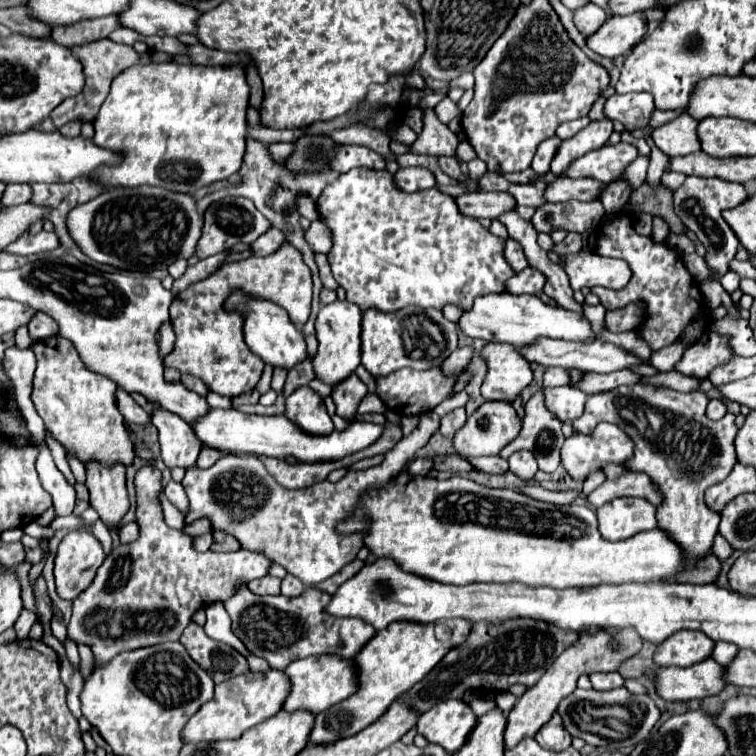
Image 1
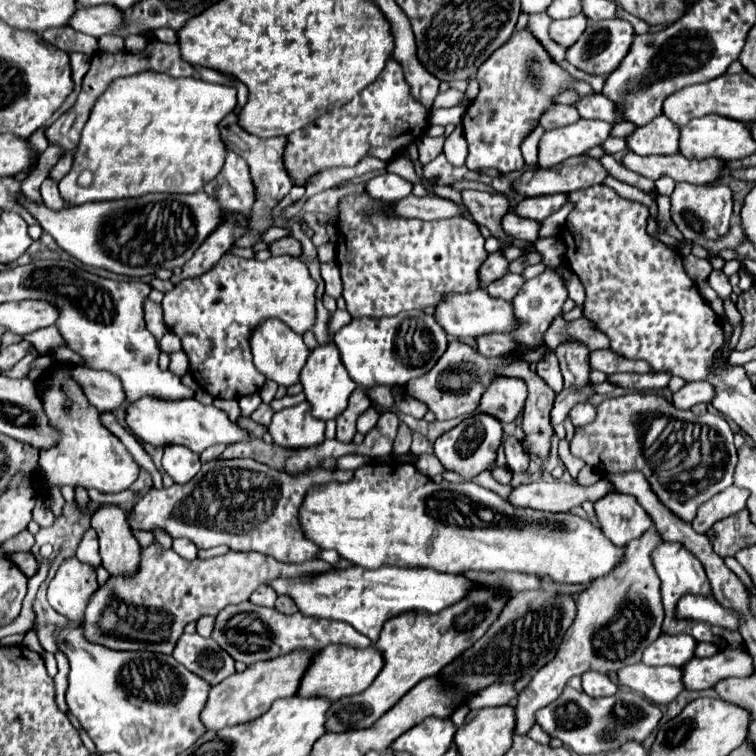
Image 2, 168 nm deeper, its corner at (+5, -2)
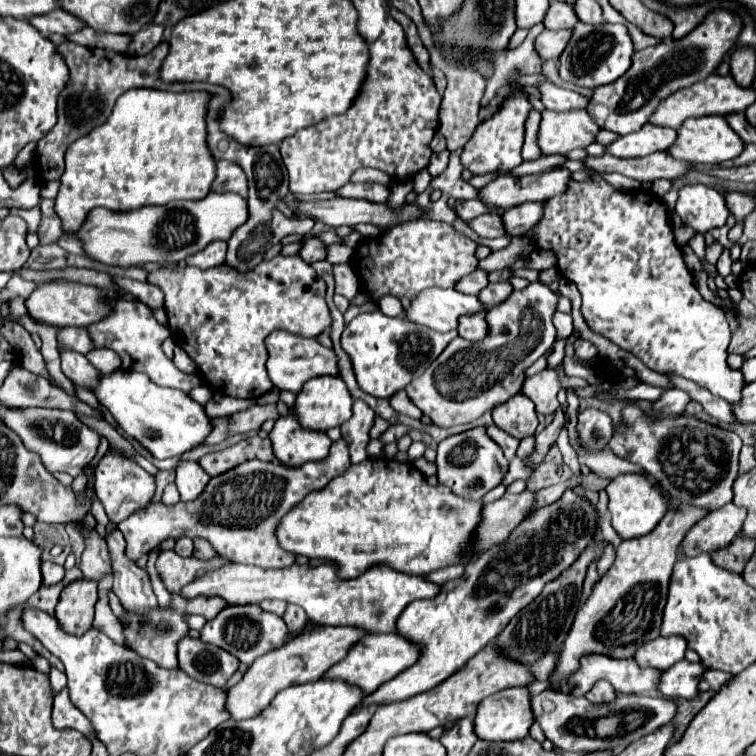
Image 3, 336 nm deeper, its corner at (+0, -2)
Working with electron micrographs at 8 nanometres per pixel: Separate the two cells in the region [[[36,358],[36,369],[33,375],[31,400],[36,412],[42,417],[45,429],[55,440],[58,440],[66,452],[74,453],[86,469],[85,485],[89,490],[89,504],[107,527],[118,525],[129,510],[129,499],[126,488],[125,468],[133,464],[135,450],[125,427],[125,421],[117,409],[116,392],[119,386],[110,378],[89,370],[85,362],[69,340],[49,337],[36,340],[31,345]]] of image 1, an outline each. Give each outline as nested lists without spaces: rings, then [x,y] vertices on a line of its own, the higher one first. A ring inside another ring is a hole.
[[[41,338],[31,345],[31,351],[36,358],[31,400],[52,437],[64,446],[68,454],[76,454],[82,463],[96,459],[105,465],[132,465],[135,450],[124,418],[117,409],[119,386],[116,382],[89,370],[69,340]]]
[[[95,460],[83,462],[85,485],[89,490],[89,504],[107,527],[118,525],[129,510],[125,466],[105,465]]]

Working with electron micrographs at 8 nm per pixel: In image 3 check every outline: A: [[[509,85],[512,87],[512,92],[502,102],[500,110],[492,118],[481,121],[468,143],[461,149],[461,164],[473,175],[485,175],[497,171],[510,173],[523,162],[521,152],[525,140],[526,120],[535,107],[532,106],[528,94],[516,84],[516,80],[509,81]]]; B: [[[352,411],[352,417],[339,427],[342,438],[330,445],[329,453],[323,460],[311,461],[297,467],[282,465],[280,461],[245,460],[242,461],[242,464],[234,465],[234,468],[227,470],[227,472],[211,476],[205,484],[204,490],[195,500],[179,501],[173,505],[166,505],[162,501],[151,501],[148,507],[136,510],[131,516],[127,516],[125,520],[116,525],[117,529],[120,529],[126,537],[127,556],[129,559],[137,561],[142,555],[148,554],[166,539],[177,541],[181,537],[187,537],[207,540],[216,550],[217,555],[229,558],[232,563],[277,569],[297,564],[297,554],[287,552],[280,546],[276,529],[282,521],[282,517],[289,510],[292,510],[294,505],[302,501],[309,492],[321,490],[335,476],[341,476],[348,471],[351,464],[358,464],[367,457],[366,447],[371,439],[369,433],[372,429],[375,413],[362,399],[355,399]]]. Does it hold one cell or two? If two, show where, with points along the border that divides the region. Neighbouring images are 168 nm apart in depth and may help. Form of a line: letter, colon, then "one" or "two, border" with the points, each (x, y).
A: one
B: two, border (340, 439), (348, 448), (351, 463)

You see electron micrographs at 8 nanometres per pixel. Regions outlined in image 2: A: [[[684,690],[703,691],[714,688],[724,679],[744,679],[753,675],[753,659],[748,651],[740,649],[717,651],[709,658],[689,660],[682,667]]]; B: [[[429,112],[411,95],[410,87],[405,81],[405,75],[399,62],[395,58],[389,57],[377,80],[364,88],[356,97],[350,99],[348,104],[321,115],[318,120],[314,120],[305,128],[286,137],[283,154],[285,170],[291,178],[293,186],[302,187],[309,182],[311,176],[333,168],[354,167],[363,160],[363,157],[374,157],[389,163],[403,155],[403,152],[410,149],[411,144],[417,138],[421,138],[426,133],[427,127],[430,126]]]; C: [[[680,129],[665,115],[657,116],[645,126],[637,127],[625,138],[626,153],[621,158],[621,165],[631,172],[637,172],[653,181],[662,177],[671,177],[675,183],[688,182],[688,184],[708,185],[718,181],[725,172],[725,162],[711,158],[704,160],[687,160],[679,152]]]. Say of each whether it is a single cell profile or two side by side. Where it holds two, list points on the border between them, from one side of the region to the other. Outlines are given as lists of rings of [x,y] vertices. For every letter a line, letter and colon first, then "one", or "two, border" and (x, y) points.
A: one
B: one
C: two, border (627, 150), (639, 155), (677, 153)

